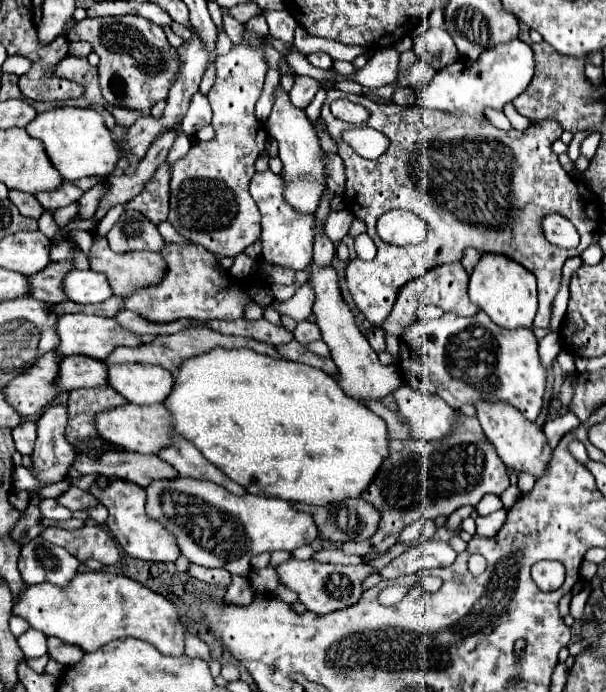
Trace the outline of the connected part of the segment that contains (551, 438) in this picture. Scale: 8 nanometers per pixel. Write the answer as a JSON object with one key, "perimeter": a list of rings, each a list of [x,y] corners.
{"perimeter":[[[566,411],[564,415],[558,415],[558,417],[550,419],[550,421],[546,421],[544,433],[546,433],[546,437],[548,437],[548,443],[550,443],[552,447],[556,447],[558,441],[560,441],[568,431],[576,429],[576,425],[580,425],[580,419],[578,419],[572,411]]]}

